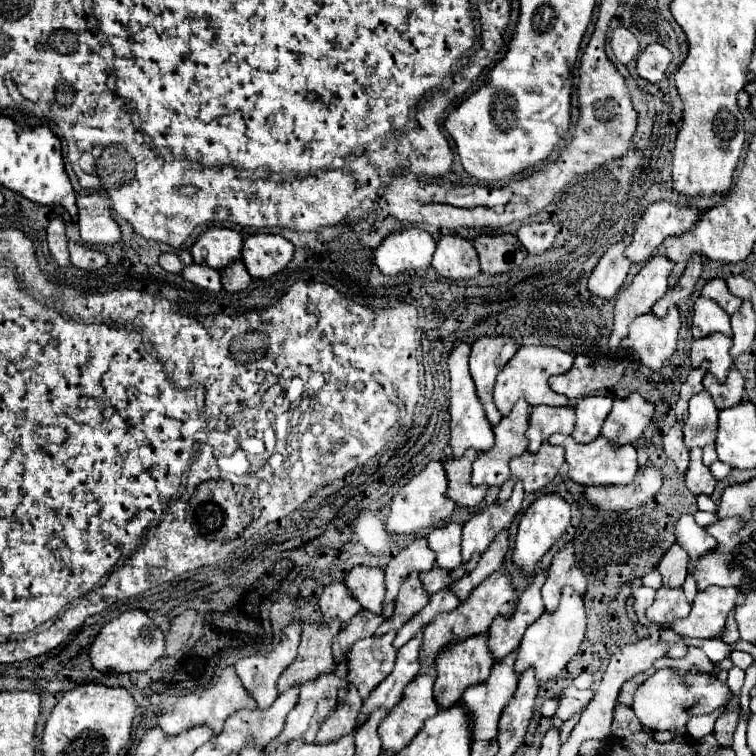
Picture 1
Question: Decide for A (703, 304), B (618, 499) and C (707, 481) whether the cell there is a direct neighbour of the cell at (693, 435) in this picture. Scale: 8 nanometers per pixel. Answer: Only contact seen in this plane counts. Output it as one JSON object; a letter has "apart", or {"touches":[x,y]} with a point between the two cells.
{"A":"apart","B":"apart","C":{"touches":[701,455]}}

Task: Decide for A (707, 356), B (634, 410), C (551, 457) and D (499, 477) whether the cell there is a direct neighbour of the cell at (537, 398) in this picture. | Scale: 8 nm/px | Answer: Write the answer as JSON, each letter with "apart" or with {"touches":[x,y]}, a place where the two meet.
{"A":"apart","B":"apart","C":"apart","D":{"touches":[516,403]}}

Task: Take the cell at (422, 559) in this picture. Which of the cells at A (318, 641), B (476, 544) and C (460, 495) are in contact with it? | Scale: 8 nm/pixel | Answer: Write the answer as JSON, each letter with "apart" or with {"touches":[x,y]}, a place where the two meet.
{"A":"apart","B":"apart","C":"apart"}

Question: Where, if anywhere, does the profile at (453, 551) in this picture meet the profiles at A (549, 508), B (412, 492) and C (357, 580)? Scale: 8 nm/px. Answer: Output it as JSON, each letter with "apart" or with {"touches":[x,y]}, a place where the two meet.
{"A":"apart","B":{"touches":[439,525]},"C":"apart"}

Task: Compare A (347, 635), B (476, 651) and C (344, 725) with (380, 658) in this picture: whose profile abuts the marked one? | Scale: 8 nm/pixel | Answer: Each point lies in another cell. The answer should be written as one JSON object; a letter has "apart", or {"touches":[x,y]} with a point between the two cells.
{"A":{"touches":[357,641]},"B":"apart","C":{"touches":[356,691]}}

